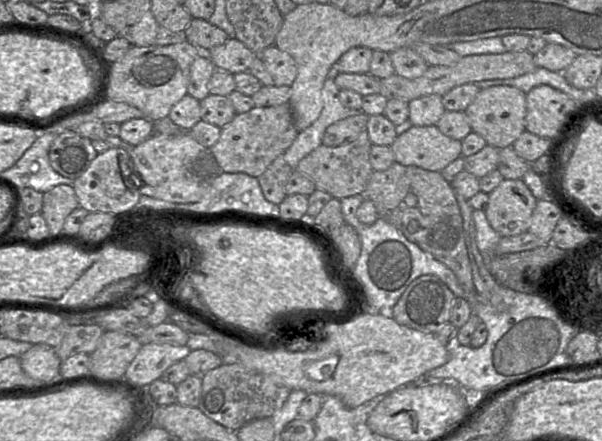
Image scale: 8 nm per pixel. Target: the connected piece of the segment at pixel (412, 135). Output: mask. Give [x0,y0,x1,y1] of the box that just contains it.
[390,125,461,172]

